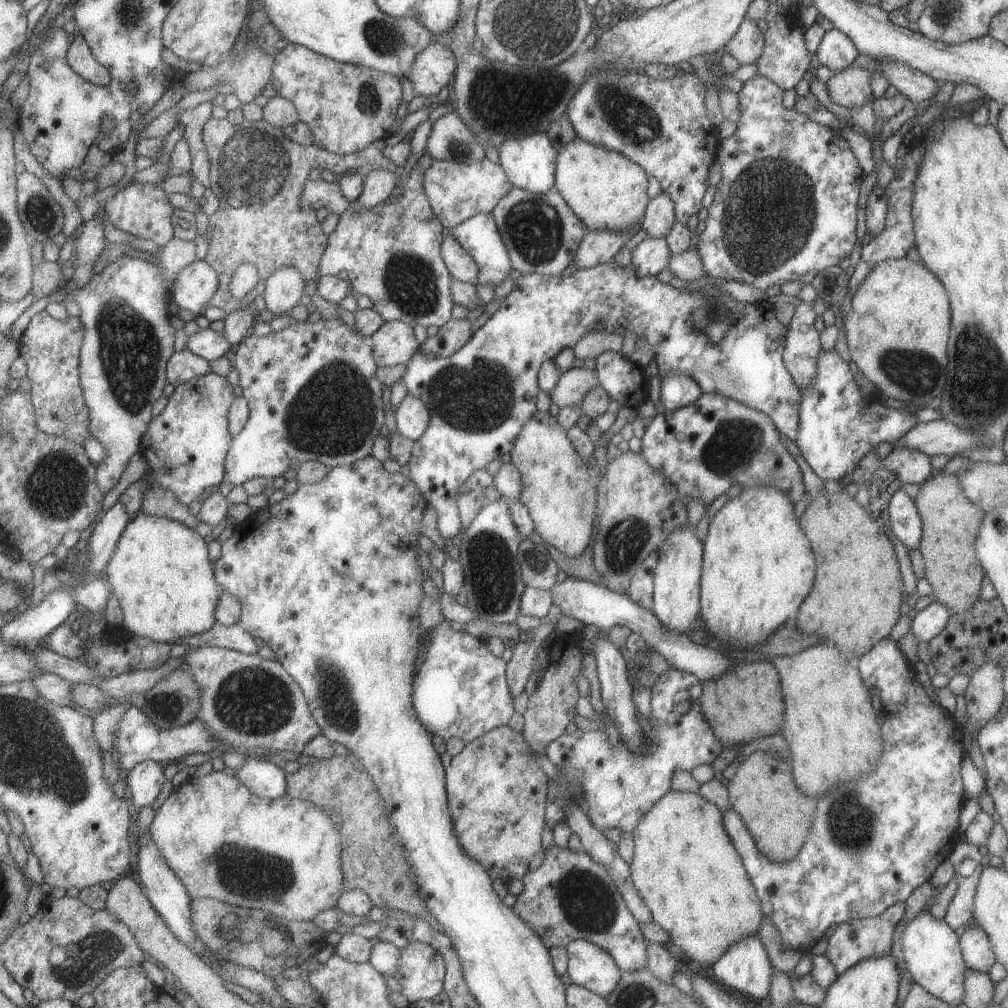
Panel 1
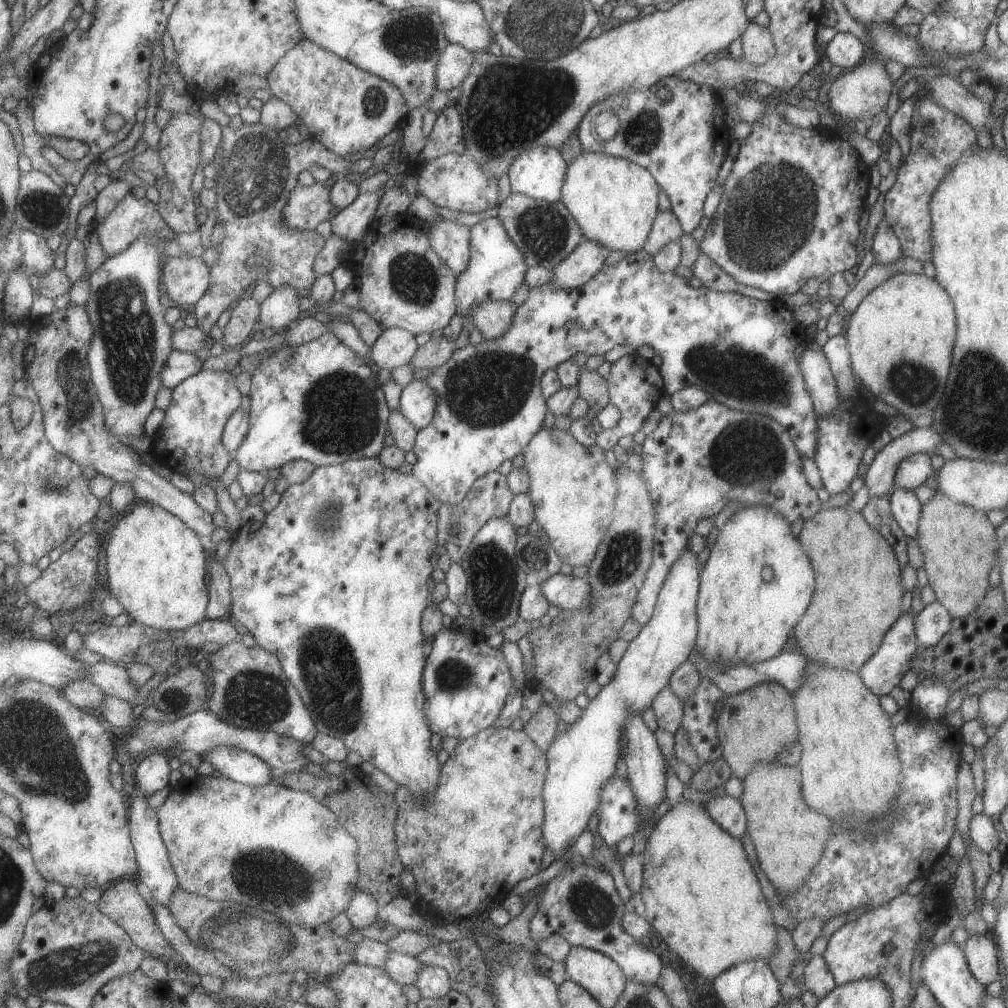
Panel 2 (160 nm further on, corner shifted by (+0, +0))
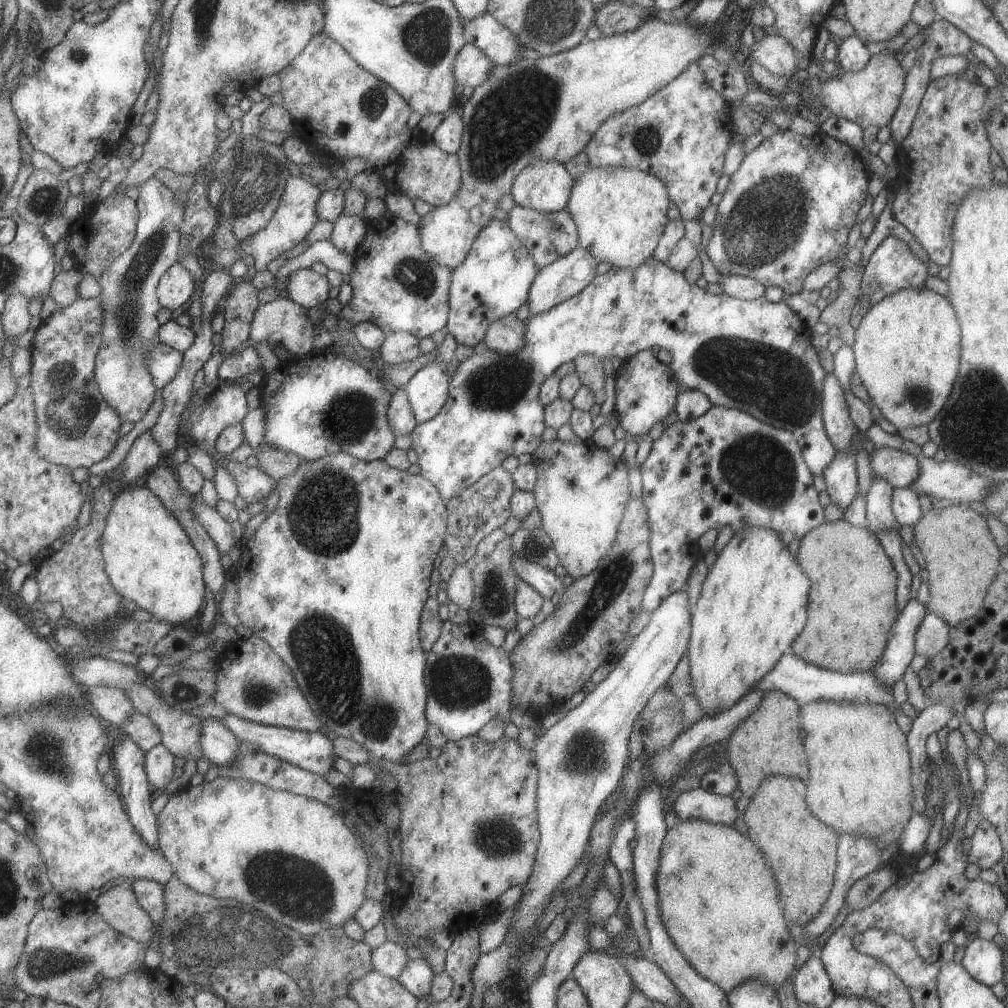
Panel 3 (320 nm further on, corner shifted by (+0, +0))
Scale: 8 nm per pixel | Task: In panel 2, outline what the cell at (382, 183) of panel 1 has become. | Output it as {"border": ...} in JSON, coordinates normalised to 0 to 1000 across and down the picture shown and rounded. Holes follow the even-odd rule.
{"border":[[[376,187],[373,190],[356,191],[346,204],[335,208],[326,219],[329,232],[343,239],[357,239],[371,220],[370,210],[379,190],[380,187]]]}

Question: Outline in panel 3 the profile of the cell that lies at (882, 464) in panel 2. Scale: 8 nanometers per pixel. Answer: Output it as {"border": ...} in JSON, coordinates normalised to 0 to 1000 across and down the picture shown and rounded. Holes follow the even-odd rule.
{"border":[[[868,473],[858,490],[859,524],[866,532],[877,525],[890,525],[893,522],[885,509],[885,488],[885,482],[879,476]]]}

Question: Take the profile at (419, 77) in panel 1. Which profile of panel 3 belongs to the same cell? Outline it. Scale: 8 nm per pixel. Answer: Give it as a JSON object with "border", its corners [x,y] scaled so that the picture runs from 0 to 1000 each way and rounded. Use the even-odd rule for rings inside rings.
{"border":[[[461,43],[451,57],[448,72],[455,85],[475,85],[491,64],[470,44]]]}

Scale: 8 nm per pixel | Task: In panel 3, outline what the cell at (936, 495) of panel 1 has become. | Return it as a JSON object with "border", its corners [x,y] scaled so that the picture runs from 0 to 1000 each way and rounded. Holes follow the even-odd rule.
{"border":[[[946,500],[937,505],[925,505],[907,520],[906,536],[917,552],[921,566],[921,593],[919,607],[928,608],[938,619],[956,616],[973,603],[978,585],[986,571],[993,565],[990,556],[993,548],[982,531],[978,516],[957,500]]]}

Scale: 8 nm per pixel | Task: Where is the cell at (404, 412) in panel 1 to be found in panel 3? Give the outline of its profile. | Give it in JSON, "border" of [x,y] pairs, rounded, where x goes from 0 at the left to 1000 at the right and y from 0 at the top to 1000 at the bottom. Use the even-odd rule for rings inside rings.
{"border":[[[443,331],[438,342],[433,344],[435,352],[427,360],[417,363],[400,383],[416,421],[428,417],[443,397],[446,371],[441,369],[441,363],[450,356],[451,344],[451,337]]]}

